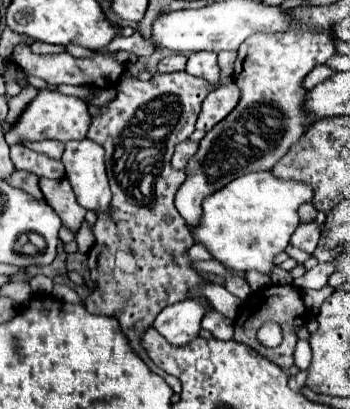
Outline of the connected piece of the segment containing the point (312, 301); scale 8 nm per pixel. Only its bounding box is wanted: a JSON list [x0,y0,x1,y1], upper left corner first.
[302,286,334,314]

